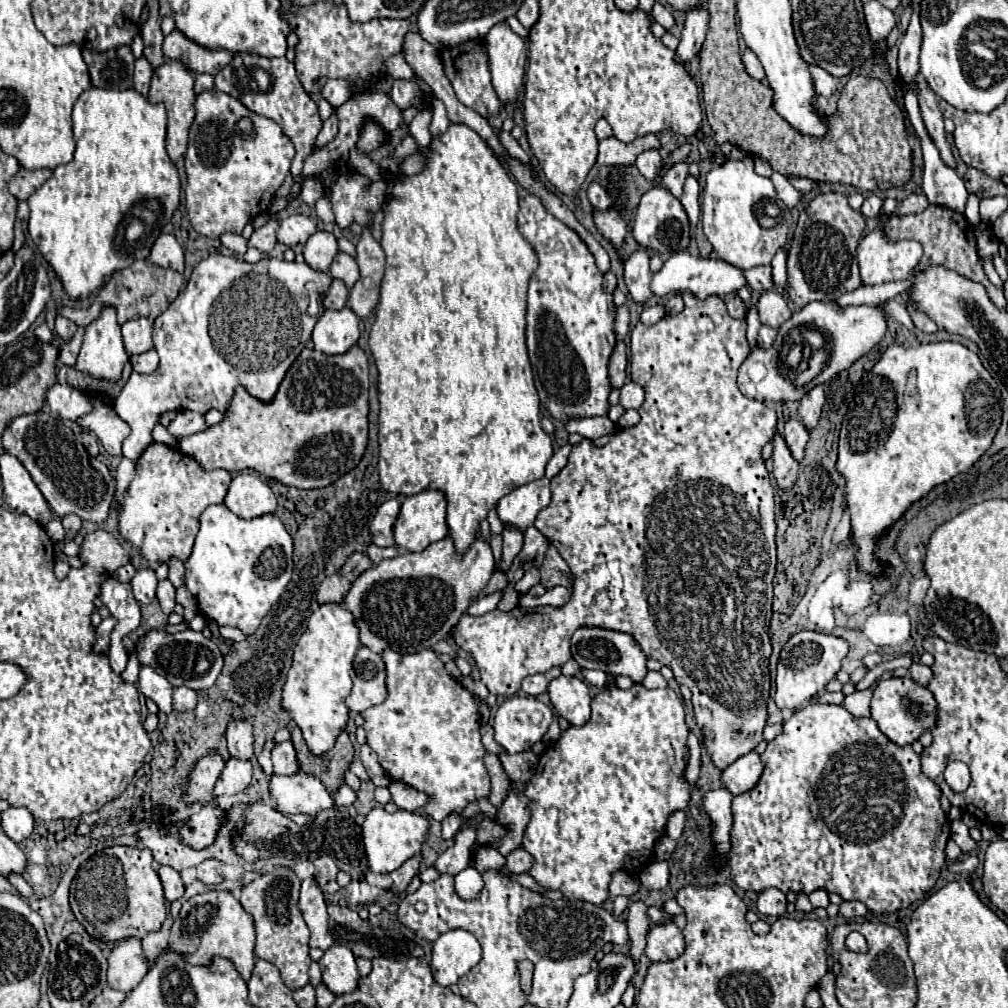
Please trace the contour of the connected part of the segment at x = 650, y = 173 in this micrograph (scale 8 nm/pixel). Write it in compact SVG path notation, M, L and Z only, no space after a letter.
M656 149L642 151L642 153L636 157L636 161L634 161L634 165L638 167L638 171L640 171L646 179L650 179L650 181L654 181L654 179L660 175L660 163L662 163L662 157L660 157L660 153L658 153Z

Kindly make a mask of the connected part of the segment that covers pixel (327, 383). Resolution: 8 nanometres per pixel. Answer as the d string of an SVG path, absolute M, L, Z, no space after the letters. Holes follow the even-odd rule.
M354 345L354 349L350 349L344 355L324 355L312 347L306 347L294 361L294 365L288 369L270 405L262 405L260 401L254 401L254 397L250 397L244 389L238 389L222 423L208 427L202 433L182 437L178 441L178 447L182 453L194 457L206 471L226 469L230 473L236 473L244 469L254 469L284 485L292 485L298 489L316 489L326 487L334 479L352 471L362 459L366 443L368 443L368 361L364 351L358 345ZM312 445L328 445L328 457L336 461L334 473L326 471L318 475L306 475L300 469L298 461Z

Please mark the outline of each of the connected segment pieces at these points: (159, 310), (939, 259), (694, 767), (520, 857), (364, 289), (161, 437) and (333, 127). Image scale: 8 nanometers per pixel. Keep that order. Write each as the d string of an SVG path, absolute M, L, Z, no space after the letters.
M148 259L144 261L134 261L130 267L116 271L112 275L112 279L108 281L108 285L98 293L98 297L94 299L94 303L88 309L72 309L72 307L58 307L56 311L68 319L72 319L76 325L84 327L88 325L94 317L98 317L102 303L110 303L114 307L118 307L118 323L126 323L130 319L136 317L148 317L150 321L154 321L158 315L162 315L168 305L178 297L180 289L184 287L184 277L178 271L172 269L158 269L156 265L152 265Z
M930 205L922 213L916 213L916 215L910 215L910 217L892 215L892 219L886 223L886 237L892 239L892 241L896 241L896 239L914 239L914 241L922 243L924 255L922 255L920 263L914 267L916 273L922 273L928 265L944 265L944 267L960 273L962 277L966 277L970 281L982 283L988 291L988 297L994 301L994 305L998 309L1006 309L1006 299L1004 299L1002 289L992 285L988 281L988 277L984 275L982 267L980 267L978 253L976 253L976 241L972 237L972 231L970 231L970 243L966 239L966 225L968 225L966 219L958 213L954 213L952 209L940 207L940 205Z
M690 731L688 745L690 745L690 769L686 769L686 777L690 777L690 785L694 785L694 781L698 779L698 771L700 771L700 747L692 731Z
M522 847L520 849L514 849L508 857L506 857L506 869L510 871L510 873L526 873L528 869L530 869L530 865L532 865L532 857L530 857L530 853L526 853Z
M364 227L364 233L358 243L358 267L360 279L352 287L348 295L348 307L360 317L368 317L380 297L380 281L384 275L384 251L378 241L372 239L370 229Z
M156 425L154 427L154 433L152 433L152 437L154 437L154 441L156 443L164 443L164 445L170 445L170 447L174 447L176 445L176 437L174 435L170 435L168 433L168 429L166 427L162 427L162 425Z
M334 109L334 113L324 121L324 127L316 137L316 147L322 147L328 141L332 141L336 137L336 133L338 133L338 117L336 117L336 109Z

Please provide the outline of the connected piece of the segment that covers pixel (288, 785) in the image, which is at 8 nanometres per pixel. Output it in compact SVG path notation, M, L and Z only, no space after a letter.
M304 771L294 777L272 777L270 781L272 797L282 813L304 813L318 815L324 809L334 807L332 795L326 791L322 781Z

